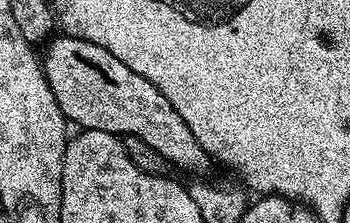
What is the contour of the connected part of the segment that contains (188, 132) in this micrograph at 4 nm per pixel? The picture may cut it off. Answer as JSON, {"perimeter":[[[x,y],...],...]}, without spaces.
{"perimeter":[[[62,33],[51,38],[45,44],[44,50],[46,50],[46,56],[43,54],[40,59],[42,72],[46,74],[46,80],[56,97],[56,105],[60,105],[63,117],[73,126],[75,123],[75,128],[88,131],[107,131],[110,135],[119,137],[123,135],[140,137],[140,141],[144,141],[144,145],[152,145],[152,149],[156,149],[156,153],[160,153],[160,157],[167,159],[177,170],[178,167],[182,171],[206,171],[209,169],[210,163],[212,164],[212,156],[203,149],[200,141],[196,141],[196,137],[192,137],[192,129],[188,129],[188,125],[184,125],[184,117],[180,117],[180,113],[176,113],[176,109],[172,109],[168,97],[164,97],[164,93],[160,93],[160,89],[156,89],[156,85],[152,85],[144,77],[140,77],[140,73],[132,73],[132,69],[128,69],[128,65],[124,65],[124,61],[120,61],[115,55],[108,53],[108,49],[100,49],[100,45],[92,45],[92,41],[84,41],[75,35]]]}

